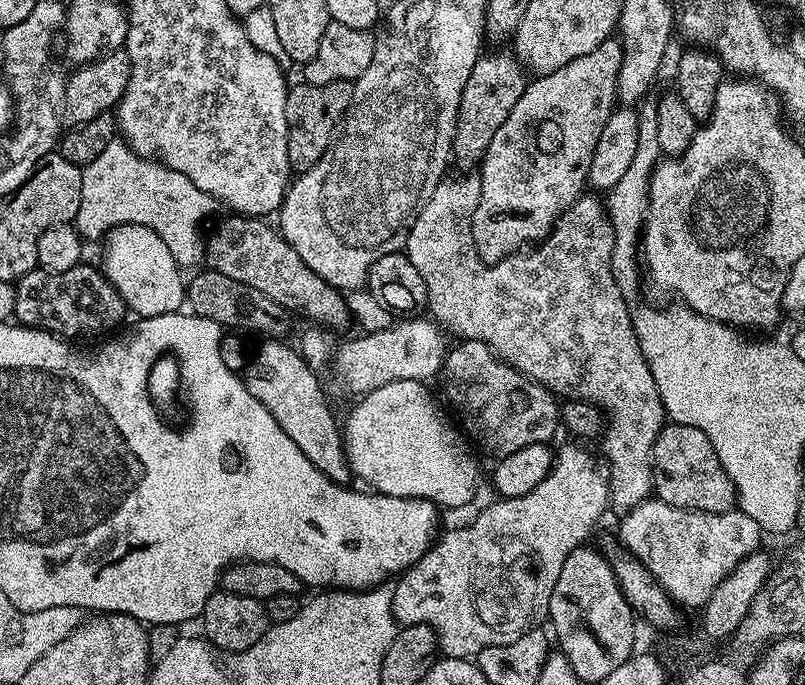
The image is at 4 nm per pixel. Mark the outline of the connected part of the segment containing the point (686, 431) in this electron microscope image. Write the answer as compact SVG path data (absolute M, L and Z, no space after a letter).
M665 423L652 447L652 491L657 500L670 506L693 508L695 512L730 512L737 507L734 482L730 482L722 462L718 462L718 454L714 454L710 438L706 438L702 430L694 430L694 426Z

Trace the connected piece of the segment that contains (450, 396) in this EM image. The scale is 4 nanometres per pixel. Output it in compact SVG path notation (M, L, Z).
M461 339L457 344L460 344L457 348L447 349L442 381L444 380L444 396L448 399L449 406L460 415L458 424L466 433L467 439L477 449L480 447L482 451L489 452L492 458L514 454L514 450L522 450L524 446L548 444L556 428L561 427L560 404L553 392L543 388L541 384L535 384L529 376L523 376L517 368L510 367L482 342Z

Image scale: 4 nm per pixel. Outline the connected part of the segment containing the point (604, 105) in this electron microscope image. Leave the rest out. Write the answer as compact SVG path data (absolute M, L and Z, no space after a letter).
M609 38L602 41L598 46L594 46L594 50L590 50L590 54L582 54L582 58L574 58L574 62L568 62L566 66L559 67L558 70L554 70L548 75L535 77L524 88L524 92L518 100L517 105L510 110L509 117L495 131L494 136L490 140L490 146L487 147L478 165L480 201L474 211L472 211L472 237L474 238L474 246L485 264L497 264L502 258L513 256L518 251L539 244L540 241L550 235L557 218L585 191L586 185L589 183L588 174L591 170L590 158L594 158L594 146L598 146L598 134L602 134L602 126L606 126L606 118L610 118L610 114L614 111L614 107L618 102L616 83L618 82L620 67L622 66L623 53L624 48L620 45L619 39Z

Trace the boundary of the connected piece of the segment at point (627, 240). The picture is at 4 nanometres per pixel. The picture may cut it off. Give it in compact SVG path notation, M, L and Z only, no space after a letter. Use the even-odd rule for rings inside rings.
M654 96L645 97L639 105L638 120L638 147L634 159L627 167L626 174L616 184L616 187L607 193L606 211L614 230L616 231L616 249L612 255L612 272L624 291L625 297L632 298L636 292L636 268L638 272L638 245L642 240L644 215L648 209L648 191L652 170L661 159L662 153L658 146L658 101Z

